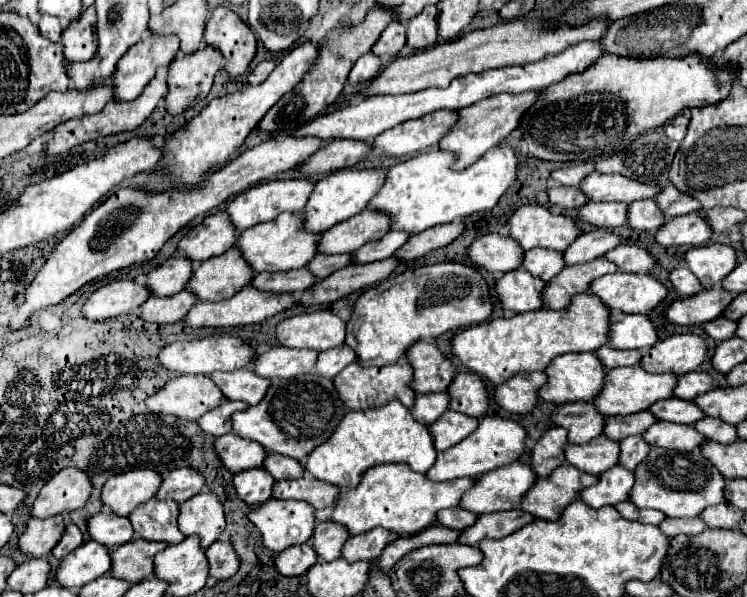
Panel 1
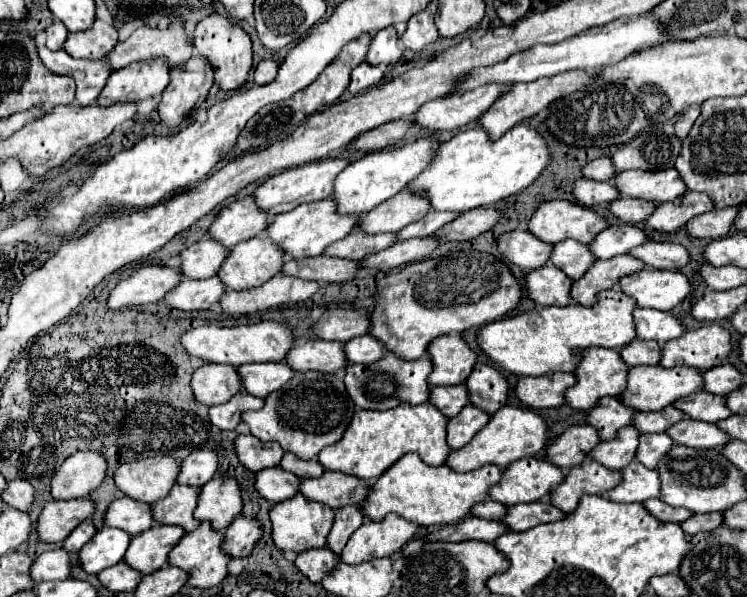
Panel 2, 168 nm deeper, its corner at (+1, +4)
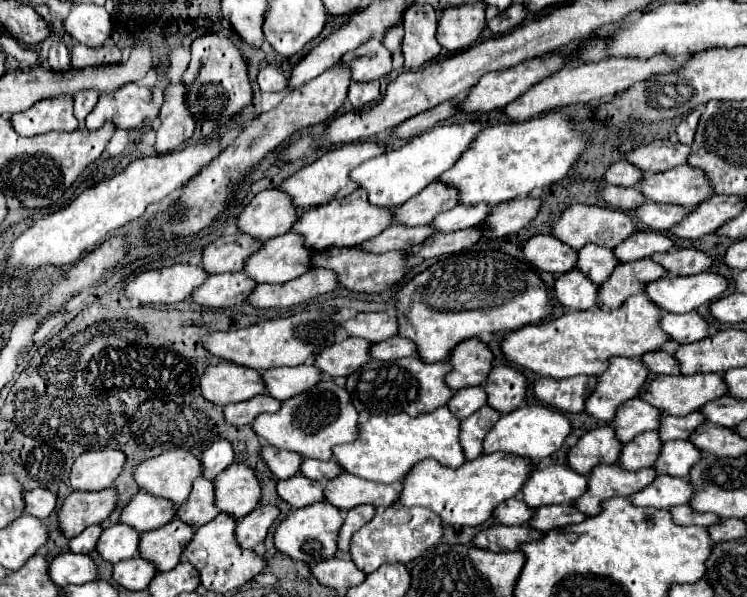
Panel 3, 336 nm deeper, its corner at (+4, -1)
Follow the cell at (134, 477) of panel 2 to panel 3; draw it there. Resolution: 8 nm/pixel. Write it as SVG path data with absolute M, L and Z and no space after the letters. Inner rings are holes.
M166 451L134 467L134 483L140 491L164 497L176 505L184 503L192 481L202 473L200 459L188 451Z

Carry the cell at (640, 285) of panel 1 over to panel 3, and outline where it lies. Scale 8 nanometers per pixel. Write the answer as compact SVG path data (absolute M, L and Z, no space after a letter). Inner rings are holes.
M698 273L690 277L664 275L662 279L646 283L644 293L662 311L688 313L718 299L728 289L728 285L730 283L716 273Z

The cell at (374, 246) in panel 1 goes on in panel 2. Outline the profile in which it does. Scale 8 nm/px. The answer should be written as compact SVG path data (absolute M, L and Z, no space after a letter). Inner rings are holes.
M431 210L431 214L427 214L427 216L421 218L419 222L413 222L411 226L405 226L405 228L399 232L399 240L437 234L437 230L441 230L441 226L449 224L451 220L459 218L461 214L463 214L463 212L437 212L437 210Z

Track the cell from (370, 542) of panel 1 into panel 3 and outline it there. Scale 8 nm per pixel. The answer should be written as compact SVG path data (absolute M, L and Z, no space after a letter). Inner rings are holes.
M394 503L384 511L376 513L372 521L368 521L360 531L356 531L356 535L352 535L350 555L354 565L368 575L384 563L408 563L416 559L440 537L442 537L442 521L436 519L432 511L426 511L424 507L402 507Z

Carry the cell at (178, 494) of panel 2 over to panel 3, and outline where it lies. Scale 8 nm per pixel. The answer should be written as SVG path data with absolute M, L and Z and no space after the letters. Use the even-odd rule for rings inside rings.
M204 477L196 479L186 503L176 507L176 519L196 529L212 521L218 513L220 511L214 507L214 483Z

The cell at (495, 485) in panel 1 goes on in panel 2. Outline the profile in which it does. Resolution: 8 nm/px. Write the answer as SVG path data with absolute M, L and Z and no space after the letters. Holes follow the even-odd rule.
M523 458L505 468L503 480L489 490L489 496L505 506L519 502L543 500L565 480L565 474L555 464L539 458Z

